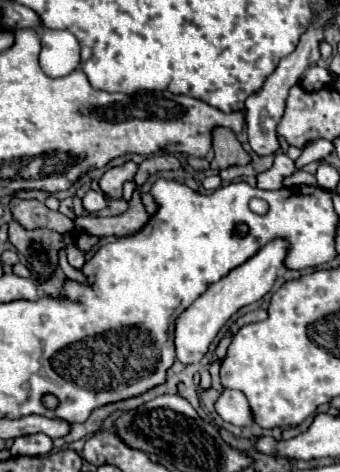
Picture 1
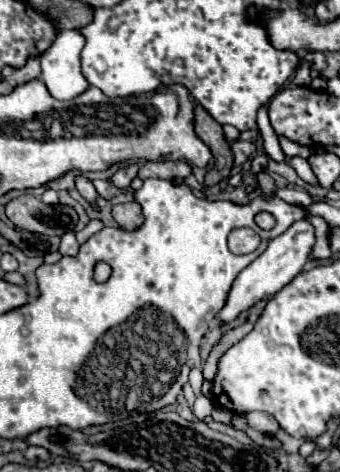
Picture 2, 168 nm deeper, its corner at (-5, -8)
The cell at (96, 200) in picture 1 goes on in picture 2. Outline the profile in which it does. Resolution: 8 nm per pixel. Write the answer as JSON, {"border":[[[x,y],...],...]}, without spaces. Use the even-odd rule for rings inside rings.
{"border":[[[77,178],[77,190],[79,190],[79,194],[87,200],[87,202],[95,202],[97,200],[97,192],[95,192],[95,188],[93,188],[93,184],[89,182],[89,180],[85,180],[85,178]]]}

